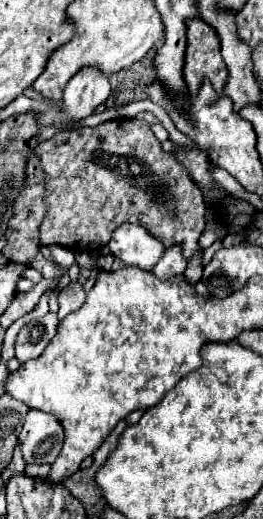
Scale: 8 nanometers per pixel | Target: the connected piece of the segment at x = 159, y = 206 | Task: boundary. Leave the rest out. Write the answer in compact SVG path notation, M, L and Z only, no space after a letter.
M119 118L99 124L95 128L59 132L53 138L41 142L35 154L39 156L47 176L45 200L49 204L49 210L41 224L43 244L55 242L73 250L75 254L95 252L109 242L111 232L119 224L133 222L145 226L147 232L165 246L181 244L185 258L195 252L203 252L197 246L199 234L205 230L203 194L199 186L191 180L189 172L177 162L175 154L163 152L161 142L155 138L151 126L143 118Z

